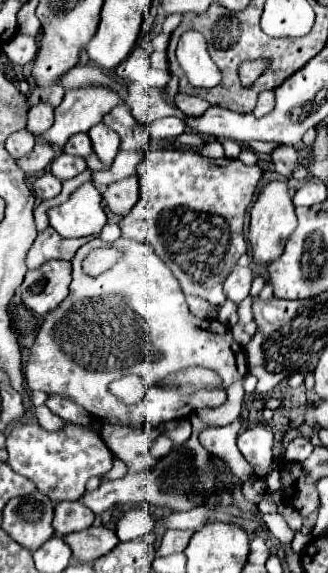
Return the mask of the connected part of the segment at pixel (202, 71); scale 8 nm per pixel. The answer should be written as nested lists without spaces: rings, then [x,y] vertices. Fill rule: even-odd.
[[[185,32],[177,44],[177,60],[195,88],[213,88],[221,82],[221,72],[211,60],[201,32]]]

